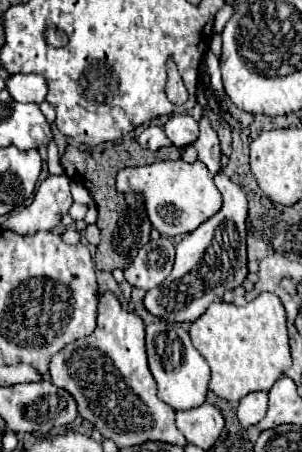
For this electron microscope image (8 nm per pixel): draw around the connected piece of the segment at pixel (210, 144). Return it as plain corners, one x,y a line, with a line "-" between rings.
207,114
201,116
199,130
201,130
201,134
195,140
195,148
199,152
199,160
209,168
211,174
217,174
221,170
221,166
219,166
219,160
221,160
219,138
217,138
215,130
211,128
211,120
207,118

